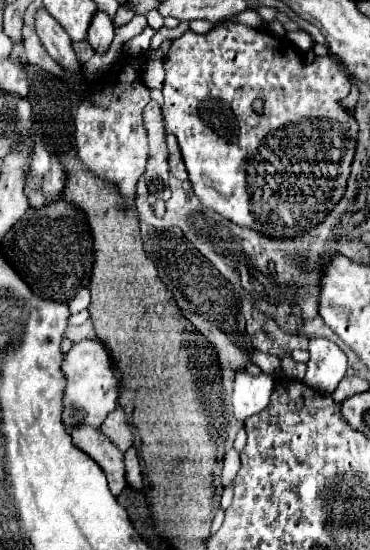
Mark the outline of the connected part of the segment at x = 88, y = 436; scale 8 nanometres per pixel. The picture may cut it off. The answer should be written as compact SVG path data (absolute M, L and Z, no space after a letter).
M82 426L72 430L72 442L76 448L80 448L84 454L88 454L106 474L110 492L118 496L126 488L124 478L124 456L120 450L96 428Z

